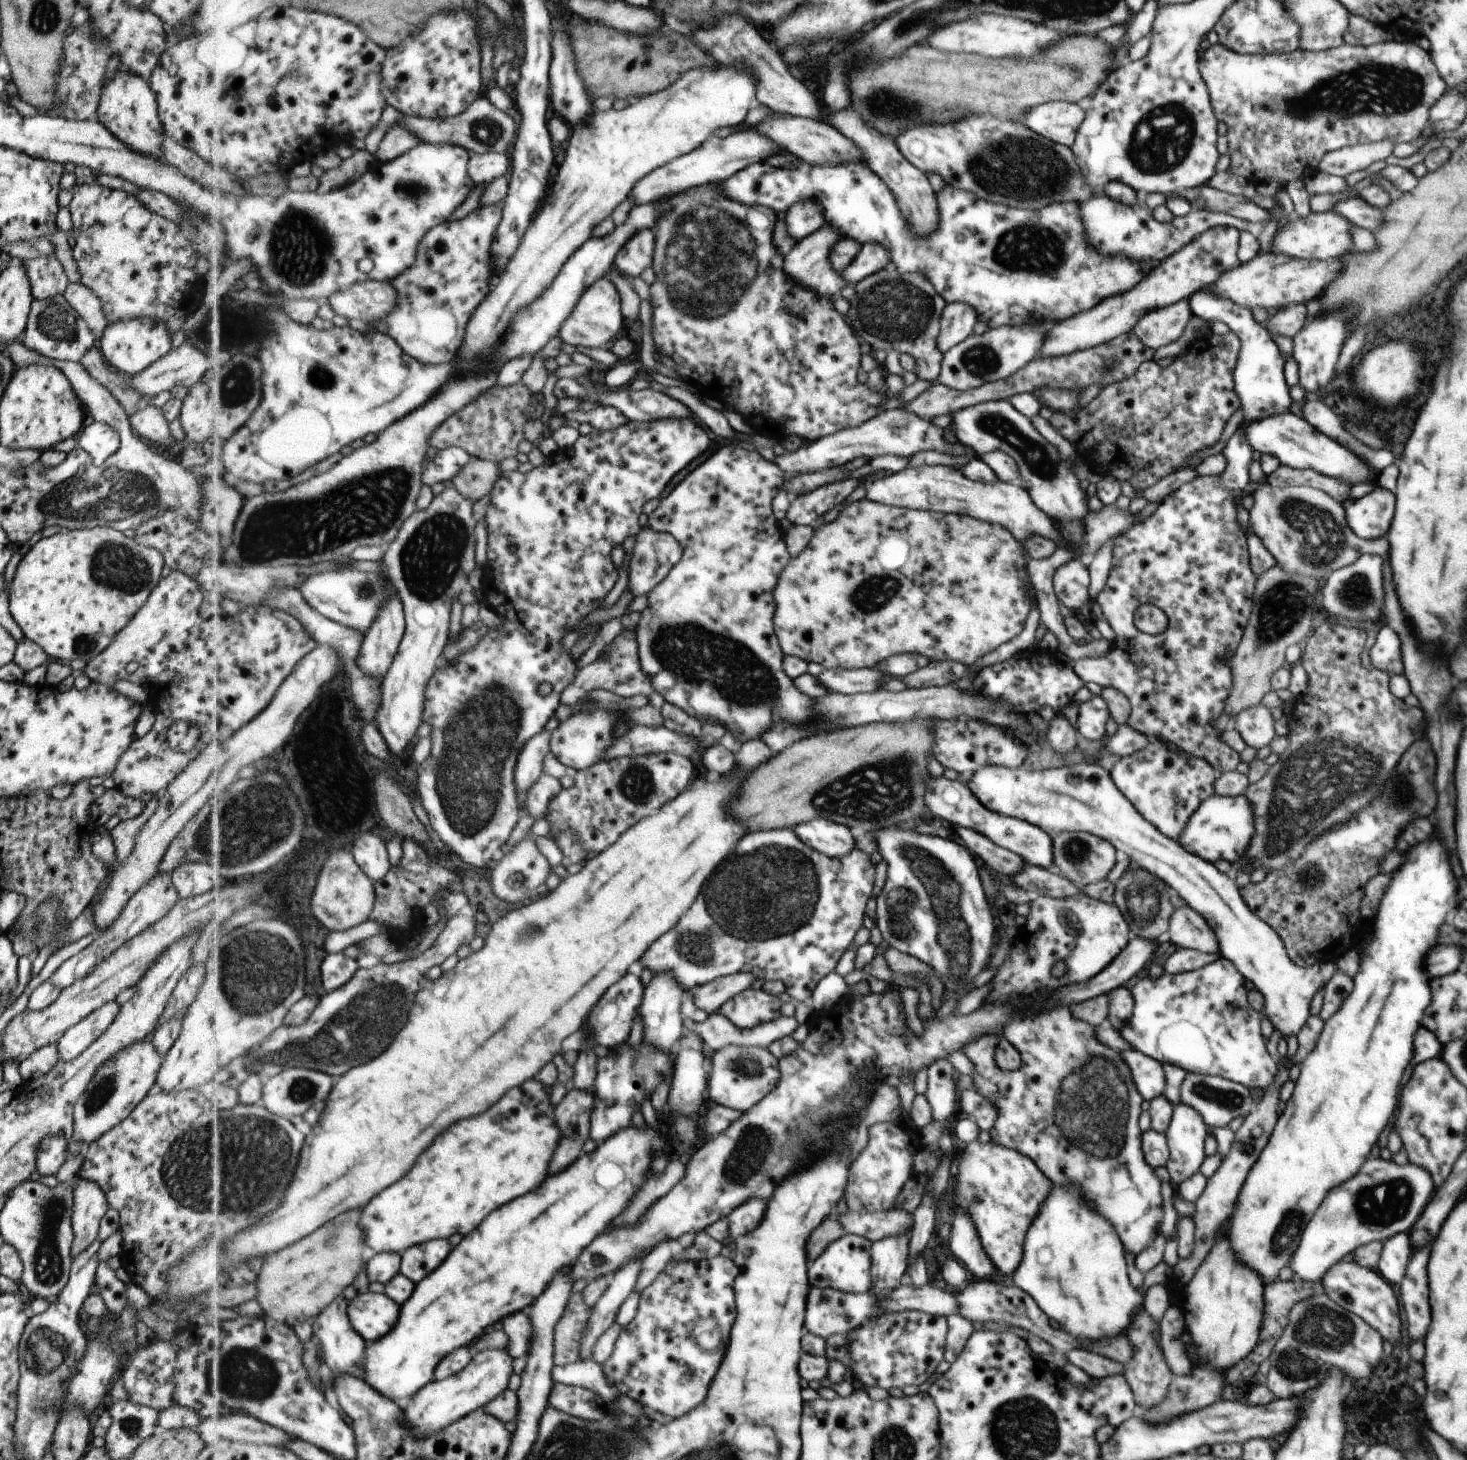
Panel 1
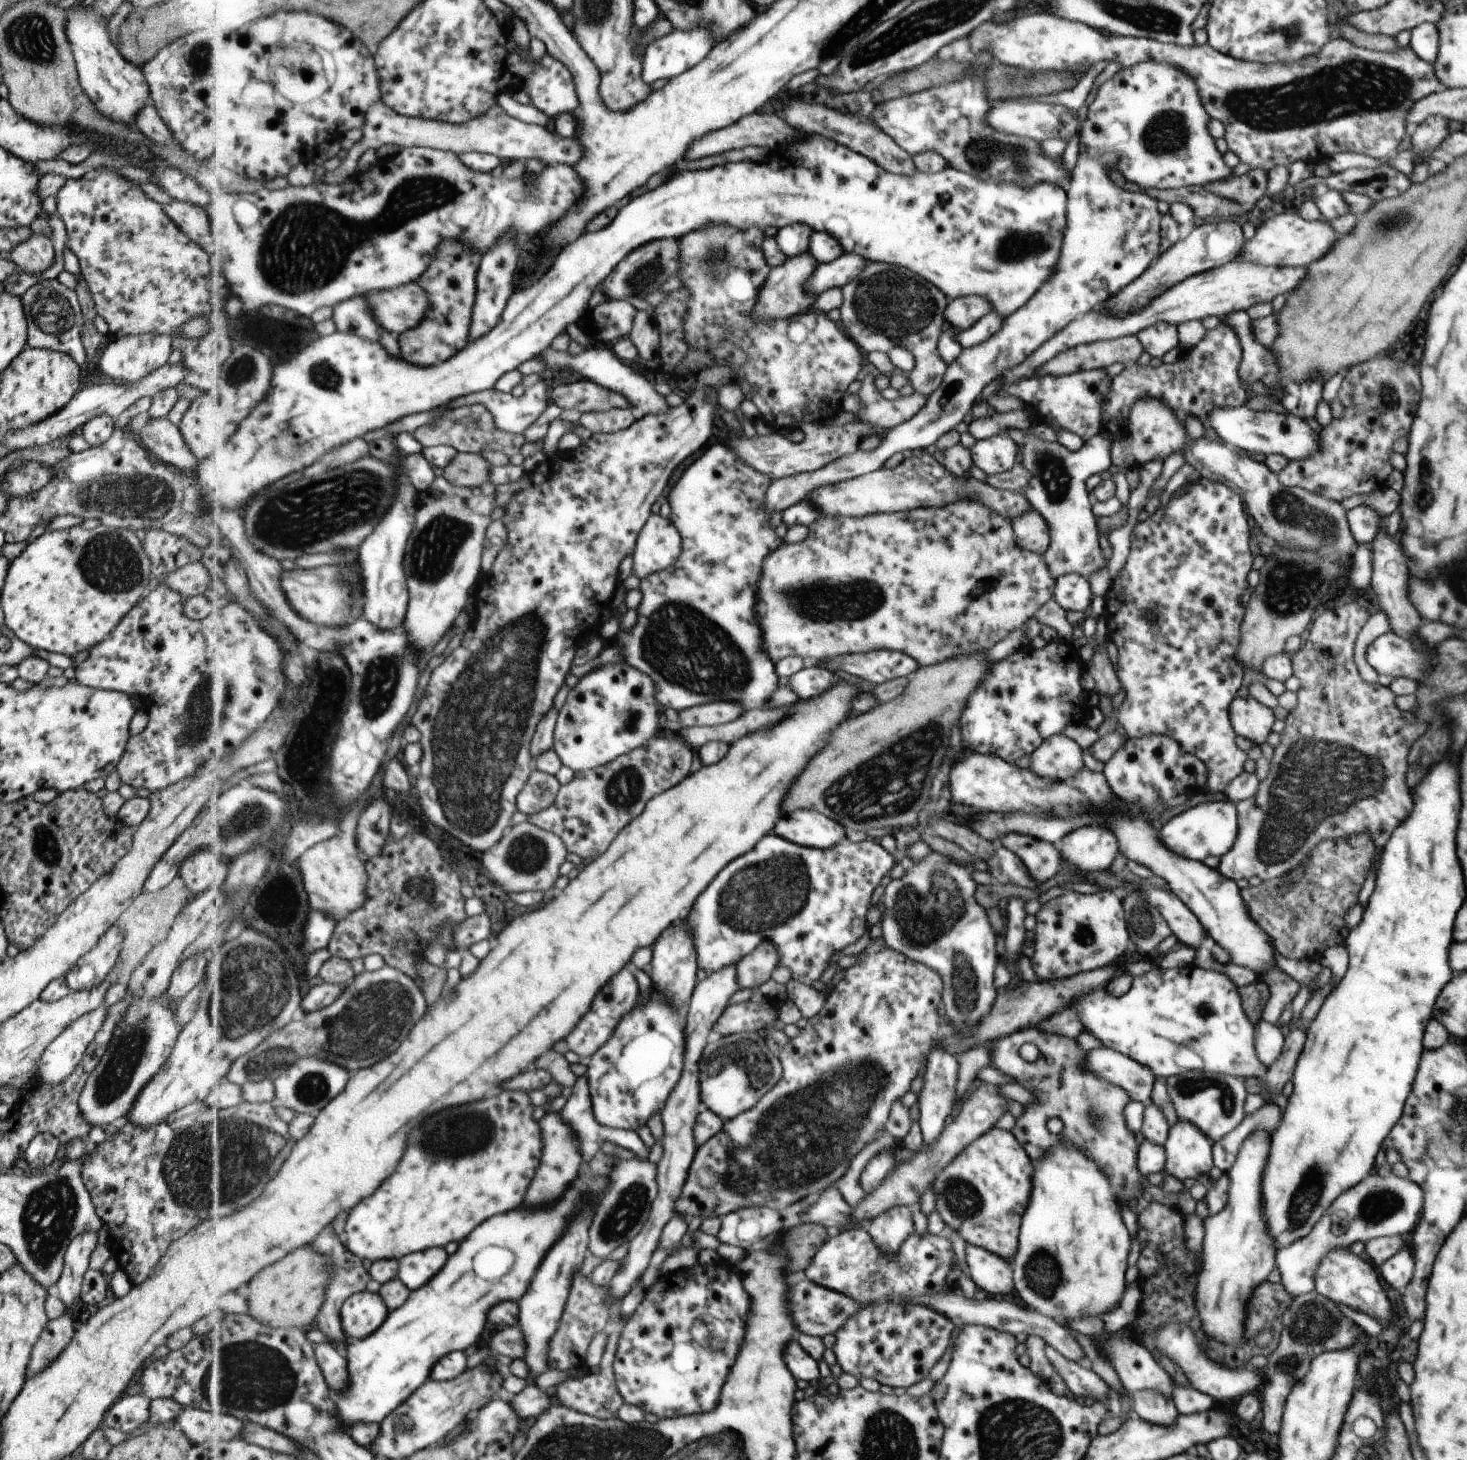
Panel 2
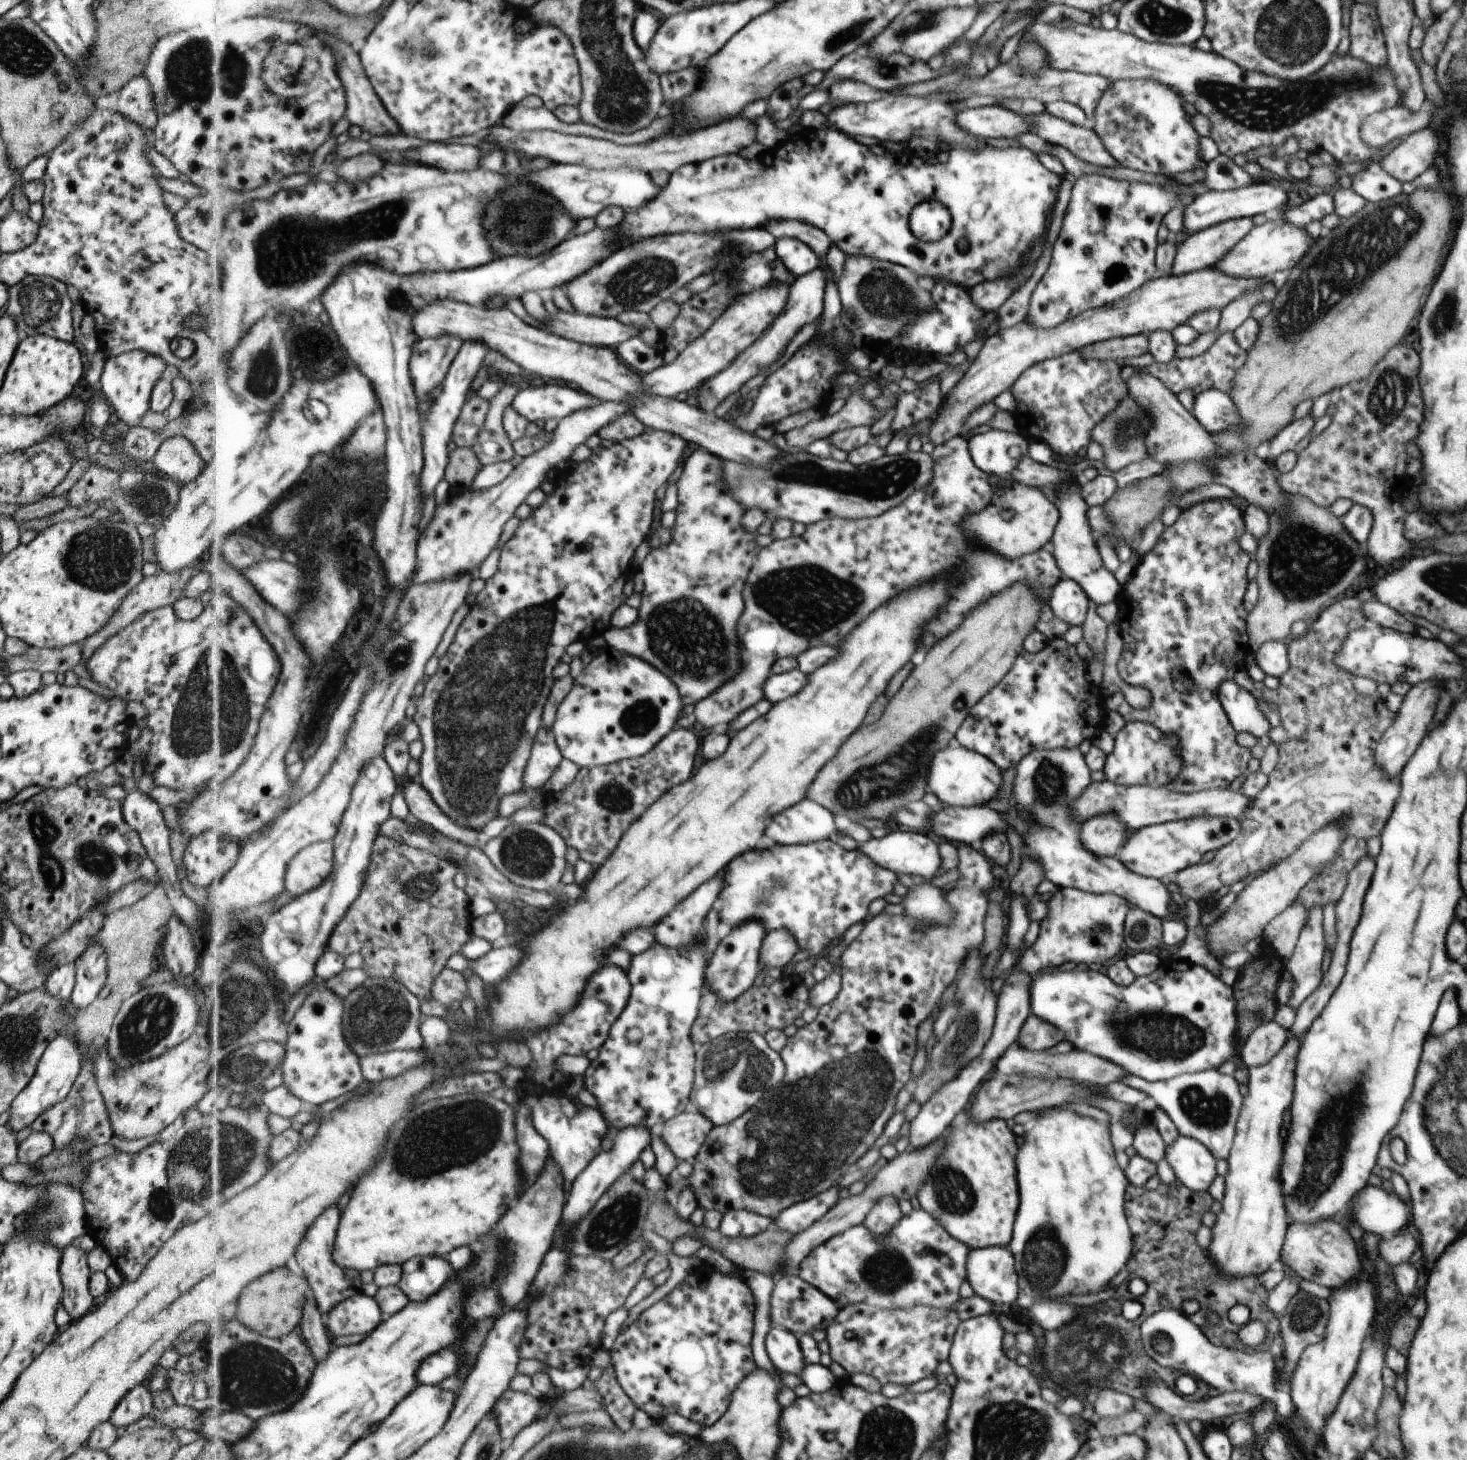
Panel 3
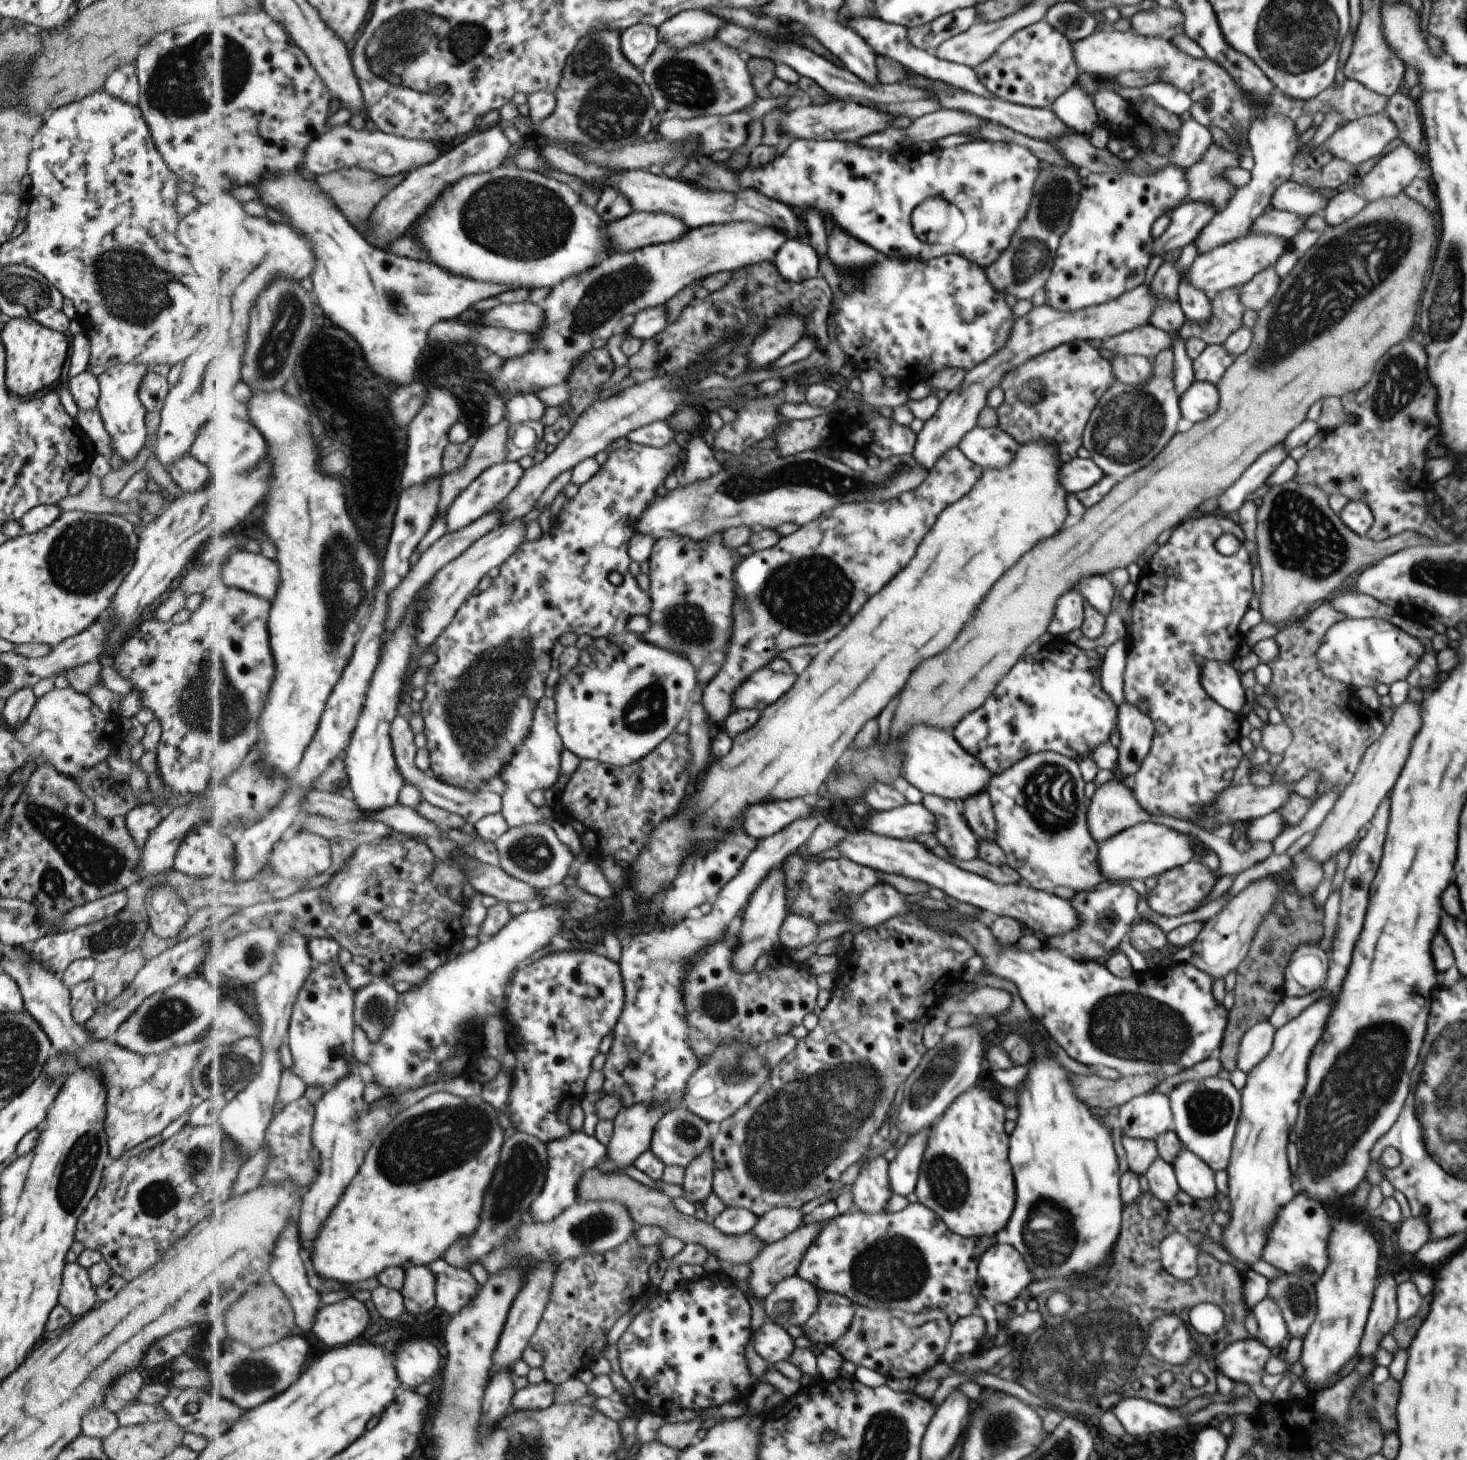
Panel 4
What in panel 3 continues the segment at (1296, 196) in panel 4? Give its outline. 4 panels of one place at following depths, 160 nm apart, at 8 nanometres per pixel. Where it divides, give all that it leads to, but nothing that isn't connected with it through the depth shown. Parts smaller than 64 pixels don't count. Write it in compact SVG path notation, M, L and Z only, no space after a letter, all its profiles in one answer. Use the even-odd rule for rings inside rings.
M1265 180L1252 182L1246 187L1236 189L1222 191L1207 189L1197 195L1188 205L1182 207L1182 230L1191 234L1229 219L1250 218L1258 214L1273 216L1275 213L1282 212L1282 207L1287 201L1286 193L1281 188L1272 188Z

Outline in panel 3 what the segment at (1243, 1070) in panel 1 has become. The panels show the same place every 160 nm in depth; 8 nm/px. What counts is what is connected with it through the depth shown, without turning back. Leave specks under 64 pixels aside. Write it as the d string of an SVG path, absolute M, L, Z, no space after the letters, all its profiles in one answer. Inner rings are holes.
M1172 957L1161 961L1151 974L1135 977L1134 982L1126 987L1115 985L1105 972L1081 972L1075 966L1057 969L1033 978L1031 1012L1063 1030L1073 1030L1065 1034L1077 1050L1110 1060L1127 1074L1151 1082L1170 1079L1181 1073L1218 1069L1227 1059L1236 1057L1238 1021L1233 988L1201 965Z

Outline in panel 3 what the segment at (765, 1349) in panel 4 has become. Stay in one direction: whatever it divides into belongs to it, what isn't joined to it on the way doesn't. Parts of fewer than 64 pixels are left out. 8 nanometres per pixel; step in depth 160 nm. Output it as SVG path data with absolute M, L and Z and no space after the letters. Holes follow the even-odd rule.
M785 1327L769 1330L765 1338L766 1352L780 1373L803 1374L807 1364L799 1337Z

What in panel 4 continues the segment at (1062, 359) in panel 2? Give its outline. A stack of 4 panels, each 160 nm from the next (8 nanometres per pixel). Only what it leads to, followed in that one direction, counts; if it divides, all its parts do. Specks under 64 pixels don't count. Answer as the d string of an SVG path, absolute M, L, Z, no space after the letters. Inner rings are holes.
M1149 322L1143 327L1102 340L1100 348L1112 352L1115 356L1141 355L1149 358L1149 356L1157 356L1163 349L1173 348L1173 344L1174 337L1170 333L1155 328Z

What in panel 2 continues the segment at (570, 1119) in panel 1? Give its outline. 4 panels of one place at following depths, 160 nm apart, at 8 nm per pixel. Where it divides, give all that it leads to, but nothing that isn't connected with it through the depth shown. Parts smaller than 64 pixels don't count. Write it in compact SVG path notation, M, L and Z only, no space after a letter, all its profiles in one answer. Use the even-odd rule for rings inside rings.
M547 1114L543 1120L539 1121L543 1130L543 1164L539 1166L539 1172L535 1176L535 1184L531 1184L531 1192L527 1194L527 1206L545 1206L555 1200L559 1200L565 1190L571 1186L571 1182L579 1176L579 1166L583 1164L583 1154L581 1154L581 1144L575 1136L575 1132L569 1128L569 1124L563 1122L561 1114Z

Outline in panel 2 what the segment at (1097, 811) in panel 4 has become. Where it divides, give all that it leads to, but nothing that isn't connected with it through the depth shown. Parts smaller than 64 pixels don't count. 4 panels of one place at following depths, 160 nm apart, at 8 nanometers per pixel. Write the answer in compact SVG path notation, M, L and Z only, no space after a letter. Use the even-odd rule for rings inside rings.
M1102 825L1085 826L1077 828L1067 834L1067 840L1061 840L1061 848L1058 854L1063 856L1067 862L1075 864L1083 872L1099 872L1110 868L1115 854L1117 854L1117 844L1115 844L1115 834Z

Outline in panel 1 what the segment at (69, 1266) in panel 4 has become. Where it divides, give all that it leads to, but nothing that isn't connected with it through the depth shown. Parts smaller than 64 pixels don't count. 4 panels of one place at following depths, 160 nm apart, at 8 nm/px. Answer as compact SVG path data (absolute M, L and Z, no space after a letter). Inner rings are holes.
M74 1178L70 1225L72 1243L70 1257L76 1257L97 1237L99 1220L108 1209L105 1195L96 1182L86 1178Z

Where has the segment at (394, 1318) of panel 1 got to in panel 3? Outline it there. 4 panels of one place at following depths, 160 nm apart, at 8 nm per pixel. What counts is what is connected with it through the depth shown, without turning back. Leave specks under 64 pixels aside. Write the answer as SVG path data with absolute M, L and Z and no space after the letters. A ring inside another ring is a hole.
M356 1294L338 1304L327 1316L326 1324L335 1337L370 1335L383 1321L383 1311L375 1296Z

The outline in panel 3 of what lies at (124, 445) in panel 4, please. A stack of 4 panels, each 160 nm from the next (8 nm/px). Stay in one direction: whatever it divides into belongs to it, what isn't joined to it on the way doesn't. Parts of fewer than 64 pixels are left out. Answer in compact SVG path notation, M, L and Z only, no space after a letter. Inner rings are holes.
M129 351L104 360L103 371L96 388L112 408L113 418L120 426L137 427L139 419L147 412L148 398L157 379L161 378L165 361L160 356L143 351Z

